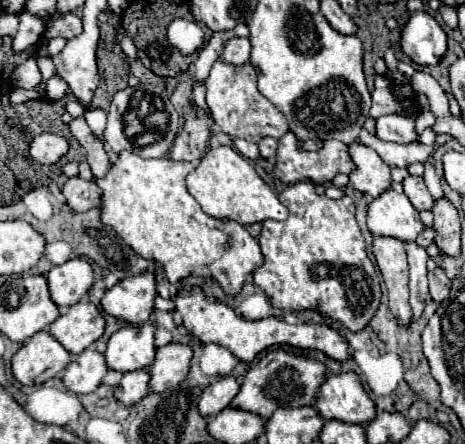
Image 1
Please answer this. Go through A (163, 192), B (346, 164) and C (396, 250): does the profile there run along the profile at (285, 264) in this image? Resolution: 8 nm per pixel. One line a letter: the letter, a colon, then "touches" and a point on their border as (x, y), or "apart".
A: touches (261, 256)
B: touches (298, 181)
C: touches (378, 271)

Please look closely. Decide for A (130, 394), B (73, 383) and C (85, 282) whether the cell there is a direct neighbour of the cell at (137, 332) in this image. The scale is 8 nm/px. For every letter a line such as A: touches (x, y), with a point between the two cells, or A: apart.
A: touches (135, 370)
B: touches (106, 361)
C: apart

